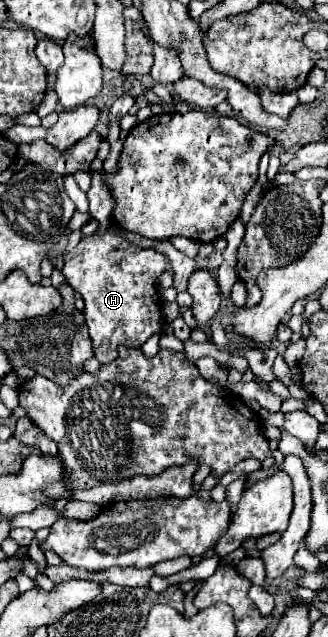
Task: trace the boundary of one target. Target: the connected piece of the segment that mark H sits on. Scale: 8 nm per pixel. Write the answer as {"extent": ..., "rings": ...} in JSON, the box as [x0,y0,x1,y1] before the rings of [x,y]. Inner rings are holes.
{"extent":[62,232,166,364],"rings":[[[106,232],[104,236],[86,236],[70,254],[64,256],[62,274],[86,302],[84,316],[94,356],[100,364],[116,360],[118,346],[140,348],[152,334],[162,332],[162,298],[156,288],[156,278],[166,270],[166,264],[166,256],[150,248],[138,248],[114,232]]]}

